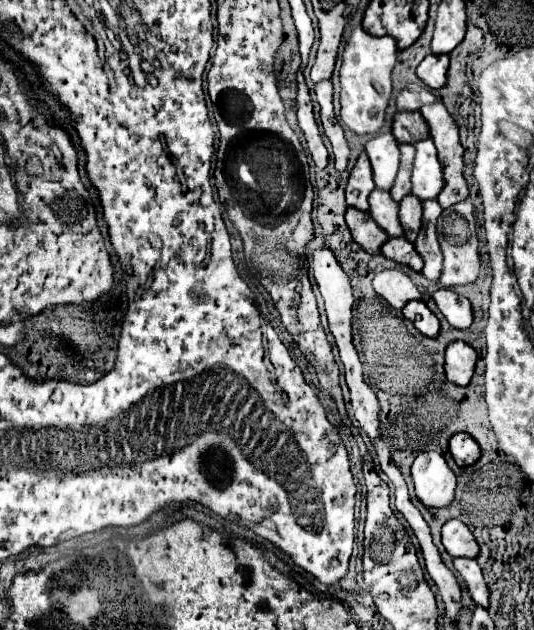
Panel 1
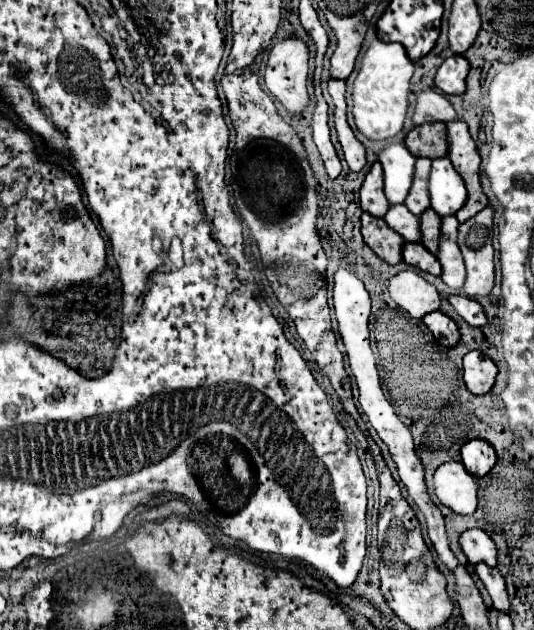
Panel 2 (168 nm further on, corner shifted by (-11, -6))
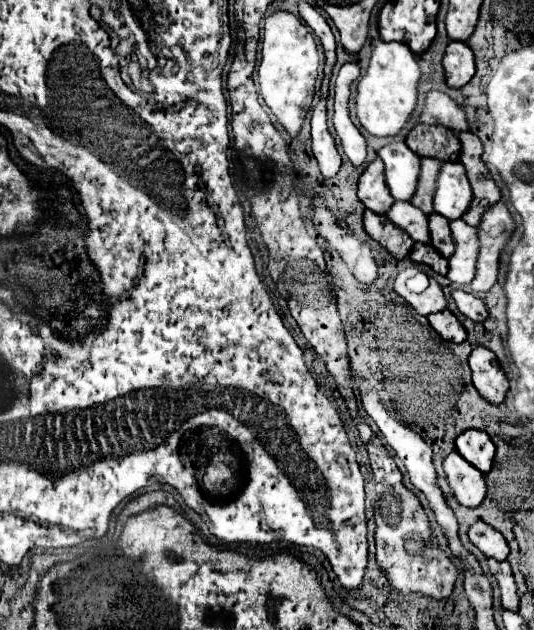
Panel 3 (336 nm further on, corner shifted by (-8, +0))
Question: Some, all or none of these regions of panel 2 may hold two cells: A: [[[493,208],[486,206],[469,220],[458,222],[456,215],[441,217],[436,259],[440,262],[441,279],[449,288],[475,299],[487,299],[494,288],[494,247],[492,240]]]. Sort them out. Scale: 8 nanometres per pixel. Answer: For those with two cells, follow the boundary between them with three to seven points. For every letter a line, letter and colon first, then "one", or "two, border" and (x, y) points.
A: two, border (461, 223), (456, 228), (456, 245), (464, 264), (464, 280), (460, 290)

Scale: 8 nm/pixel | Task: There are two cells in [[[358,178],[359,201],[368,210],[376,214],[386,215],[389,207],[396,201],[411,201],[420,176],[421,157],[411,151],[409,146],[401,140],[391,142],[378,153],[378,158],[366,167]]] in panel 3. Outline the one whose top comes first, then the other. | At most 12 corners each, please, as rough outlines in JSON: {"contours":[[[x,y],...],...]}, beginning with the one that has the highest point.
{"contours":[[[401,140],[381,148],[396,201],[411,201],[421,157]],[[375,158],[358,178],[359,201],[386,215],[396,202]]]}

